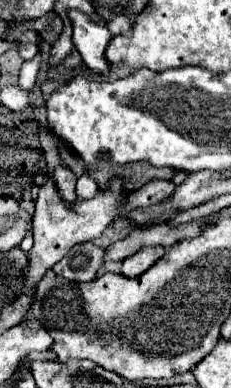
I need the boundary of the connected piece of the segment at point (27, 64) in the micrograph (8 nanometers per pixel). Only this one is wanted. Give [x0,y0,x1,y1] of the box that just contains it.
[19,53,42,92]

